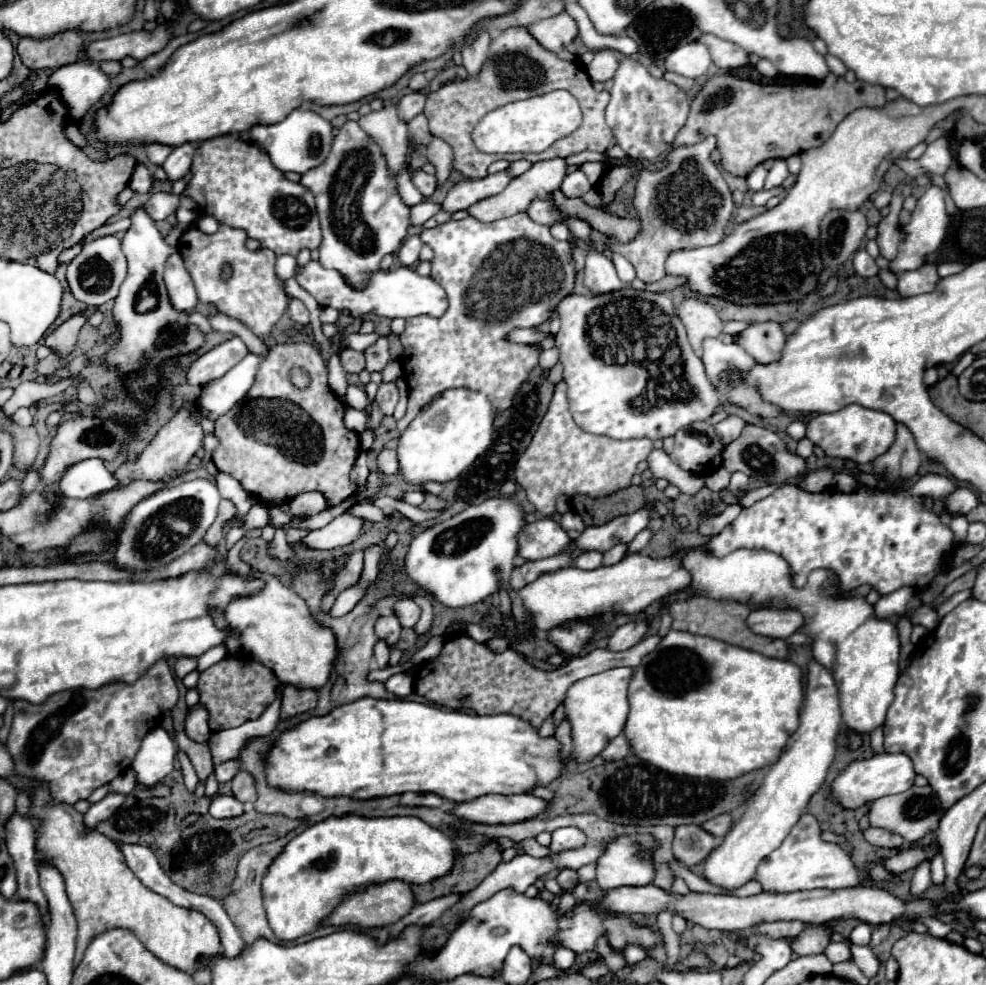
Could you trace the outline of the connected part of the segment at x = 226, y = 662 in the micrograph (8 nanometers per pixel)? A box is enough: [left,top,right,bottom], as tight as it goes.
[197,657,279,731]

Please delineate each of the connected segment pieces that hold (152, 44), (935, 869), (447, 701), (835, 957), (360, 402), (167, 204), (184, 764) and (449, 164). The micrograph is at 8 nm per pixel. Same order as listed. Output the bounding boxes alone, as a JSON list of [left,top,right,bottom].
[[87,25,171,63],[931,853,945,885],[415,635,661,727],[825,943,851,963],[345,387,369,413],[145,193,179,221],[177,750,199,792],[427,139,453,185]]

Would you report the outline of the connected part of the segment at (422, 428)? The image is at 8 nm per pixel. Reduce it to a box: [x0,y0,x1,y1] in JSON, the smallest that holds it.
[397,387,493,487]

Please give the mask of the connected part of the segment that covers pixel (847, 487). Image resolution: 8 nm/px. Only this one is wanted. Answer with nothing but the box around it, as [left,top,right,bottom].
[833,473,857,491]

